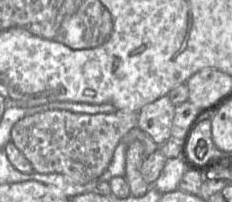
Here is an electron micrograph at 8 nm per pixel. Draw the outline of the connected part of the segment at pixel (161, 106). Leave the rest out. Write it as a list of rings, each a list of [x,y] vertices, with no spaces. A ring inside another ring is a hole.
[[[167,95],[162,96],[138,111],[137,127],[162,145],[172,138],[174,113],[174,104]]]

